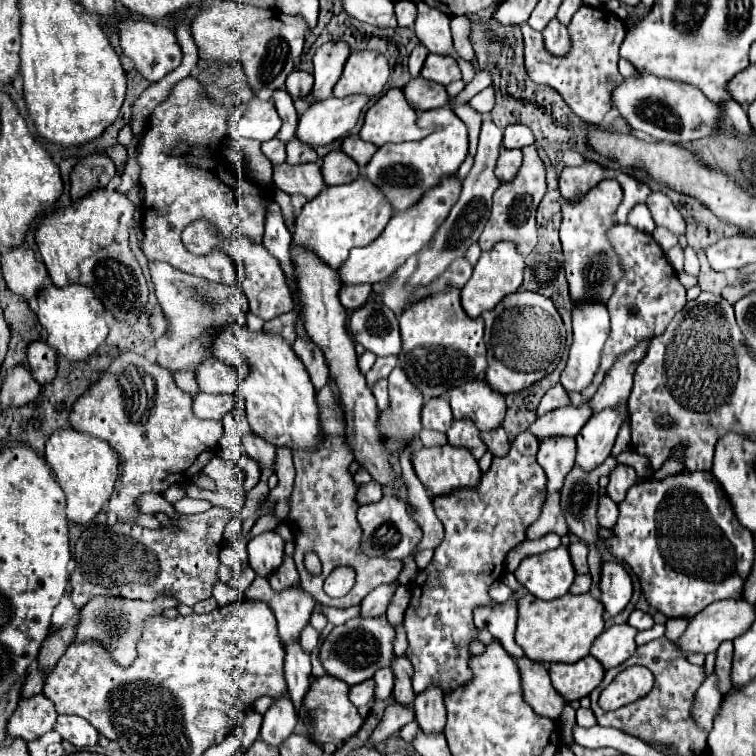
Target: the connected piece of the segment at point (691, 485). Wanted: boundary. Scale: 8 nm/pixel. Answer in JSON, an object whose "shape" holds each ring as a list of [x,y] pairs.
{"shape":[[[679,472],[675,476],[669,476],[665,480],[639,480],[629,492],[627,498],[623,500],[623,504],[619,504],[619,520],[613,528],[615,538],[607,540],[607,548],[613,556],[617,556],[619,560],[627,562],[633,572],[639,576],[641,582],[641,590],[647,598],[647,602],[657,608],[659,612],[663,612],[667,618],[693,618],[695,614],[699,614],[705,606],[709,606],[711,602],[717,600],[741,600],[741,592],[743,592],[743,584],[747,580],[747,576],[751,574],[753,568],[753,558],[755,558],[755,546],[753,546],[753,536],[751,532],[747,532],[737,520],[735,514],[731,512],[731,504],[727,504],[727,496],[723,496],[723,488],[719,488],[719,482],[715,480],[715,476],[711,476],[711,472]]]}

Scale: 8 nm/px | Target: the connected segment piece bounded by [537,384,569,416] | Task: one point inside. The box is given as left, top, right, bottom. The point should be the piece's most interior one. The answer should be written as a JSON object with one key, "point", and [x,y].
{"point":[555,398]}

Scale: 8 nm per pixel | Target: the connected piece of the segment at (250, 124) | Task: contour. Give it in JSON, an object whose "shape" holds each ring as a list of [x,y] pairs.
{"shape":[[[253,96],[249,102],[235,108],[229,126],[229,138],[231,140],[251,138],[265,142],[271,140],[279,132],[279,128],[281,120],[273,100],[263,102],[257,96]]]}

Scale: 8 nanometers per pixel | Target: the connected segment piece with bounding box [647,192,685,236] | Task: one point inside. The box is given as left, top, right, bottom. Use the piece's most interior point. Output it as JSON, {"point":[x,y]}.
{"point":[664,213]}

